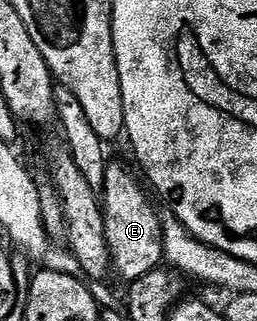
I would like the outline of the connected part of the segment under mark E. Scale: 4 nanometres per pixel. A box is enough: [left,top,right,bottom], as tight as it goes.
[102,161,165,284]

